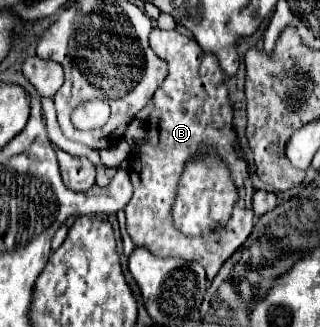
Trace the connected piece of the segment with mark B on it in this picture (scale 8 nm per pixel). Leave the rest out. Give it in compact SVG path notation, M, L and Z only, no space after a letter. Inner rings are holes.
M154 27L150 33L150 45L160 59L168 61L168 77L158 87L158 93L154 93L154 111L148 121L150 131L144 137L140 149L140 187L134 187L134 195L124 209L128 235L132 237L136 247L144 247L156 257L180 257L198 261L206 269L208 281L212 281L220 271L222 263L248 239L254 227L254 187L242 149L236 141L236 133L232 129L232 107L228 103L228 93L220 67L216 65L214 71L204 71L204 61L212 57L204 55L200 45L192 37L186 37L178 31L164 31ZM204 141L208 141L208 145L216 145L216 149L220 149L220 155L234 171L234 179L240 187L240 203L236 205L228 227L218 231L218 235L184 237L172 225L172 197L176 193L176 181L180 179L184 161L192 153L196 153L196 149Z

